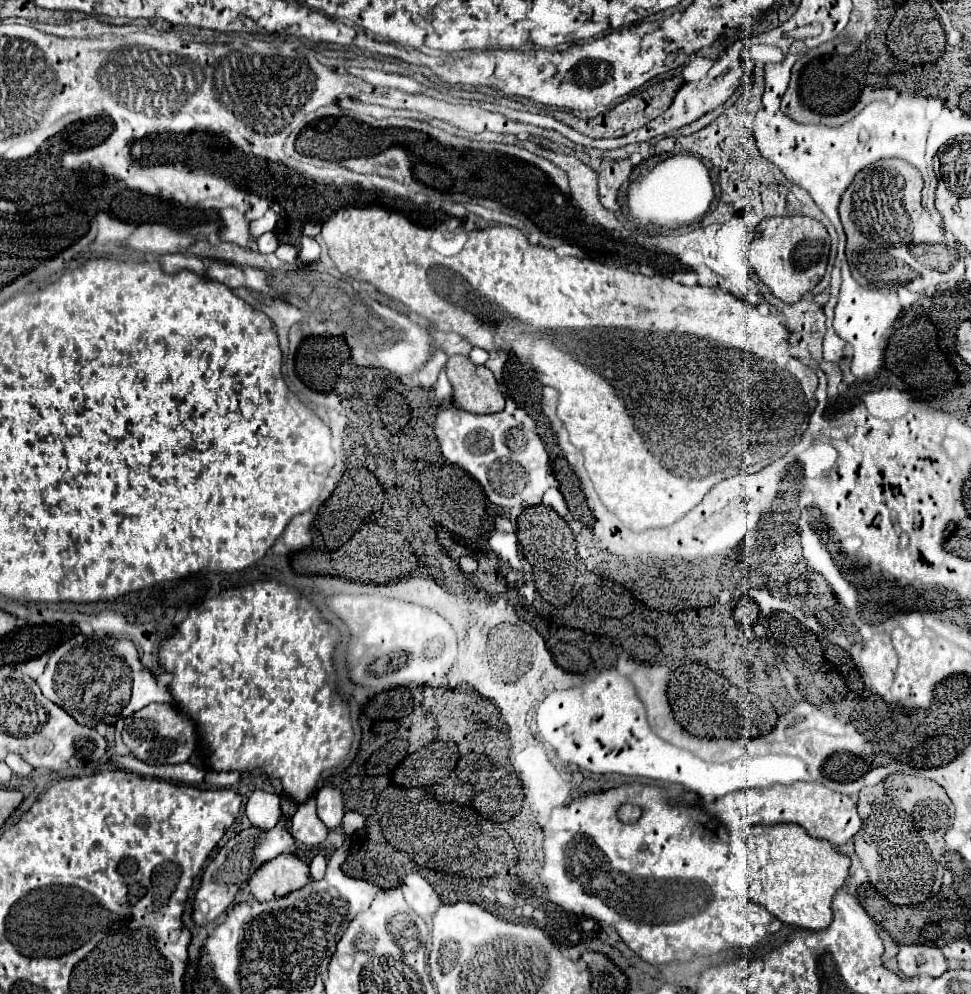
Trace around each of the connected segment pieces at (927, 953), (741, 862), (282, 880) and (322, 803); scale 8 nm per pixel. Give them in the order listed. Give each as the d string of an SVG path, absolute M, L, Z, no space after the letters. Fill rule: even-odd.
M902 945L898 953L898 967L906 977L916 975L938 977L948 969L942 949L926 945Z
M772 825L772 827L752 827L746 831L746 839L735 840L728 837L728 847L730 847L730 857L724 867L724 887L732 889L736 895L746 895L758 905L764 905L772 915L776 915L782 923L794 925L800 929L808 931L822 931L832 923L832 899L838 893L840 887L846 885L848 879L848 869L850 869L850 857L842 855L838 849L834 849L828 841L824 839L812 839L800 825ZM749 850L756 857L756 864L751 864L750 893L747 881L747 870L745 863L749 863Z
M282 853L274 861L260 865L248 885L258 901L270 901L274 897L284 897L286 893L310 883L310 871L304 861L294 853Z
M323 786L316 794L316 809L319 818L330 830L338 827L344 817L342 793L333 786Z

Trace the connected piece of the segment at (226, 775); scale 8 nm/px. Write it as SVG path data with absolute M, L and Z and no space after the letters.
M206 771L206 777L204 779L206 779L206 783L210 783L214 787L231 787L240 780L240 773L237 771Z

